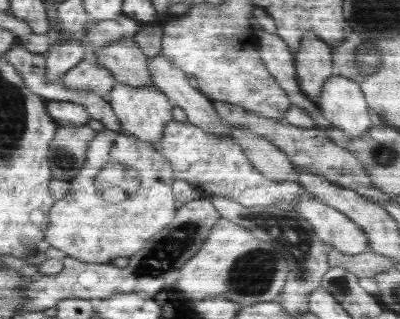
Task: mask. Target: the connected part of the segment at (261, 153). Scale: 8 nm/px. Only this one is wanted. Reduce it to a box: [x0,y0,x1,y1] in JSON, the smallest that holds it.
[231,127,297,182]

